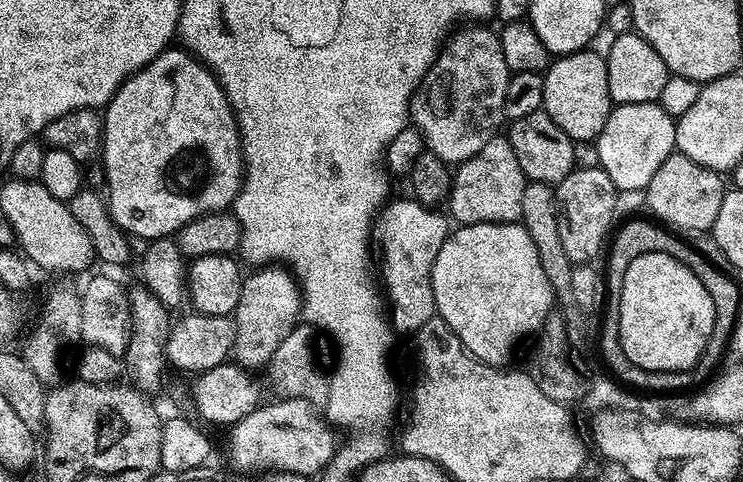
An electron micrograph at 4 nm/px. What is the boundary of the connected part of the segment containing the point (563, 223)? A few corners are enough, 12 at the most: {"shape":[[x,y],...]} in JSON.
{"shape":[[600,166],[555,185],[566,258],[591,265],[613,231],[617,188]]}

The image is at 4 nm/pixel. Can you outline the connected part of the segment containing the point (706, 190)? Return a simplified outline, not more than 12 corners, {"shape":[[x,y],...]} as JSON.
{"shape":[[674,151],[648,184],[649,213],[677,233],[707,233],[721,173]]}

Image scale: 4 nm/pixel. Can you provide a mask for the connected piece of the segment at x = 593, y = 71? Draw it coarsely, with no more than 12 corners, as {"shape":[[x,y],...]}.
{"shape":[[557,55],[542,110],[574,142],[595,141],[614,107],[606,59]]}

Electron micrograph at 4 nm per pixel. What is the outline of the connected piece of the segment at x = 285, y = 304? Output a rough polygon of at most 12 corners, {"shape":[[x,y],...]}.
{"shape":[[282,266],[245,275],[234,313],[235,363],[271,365],[302,316]]}

